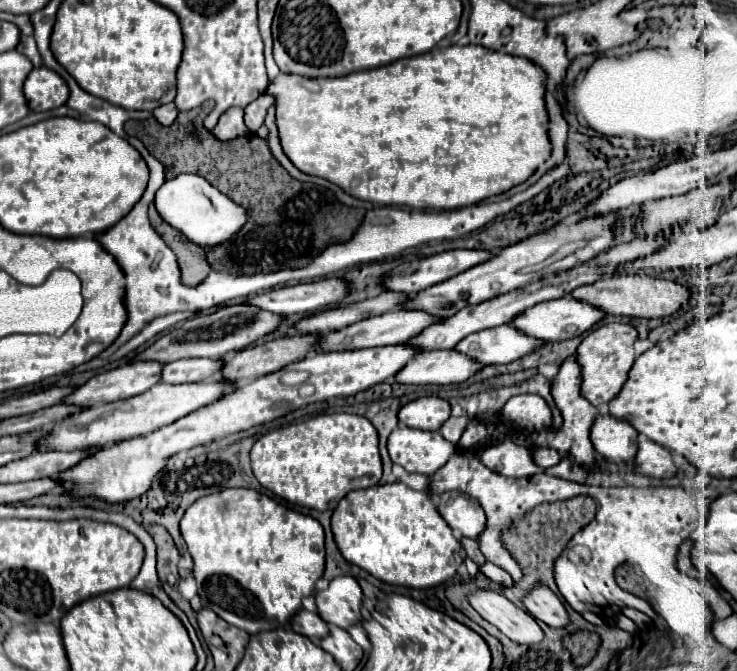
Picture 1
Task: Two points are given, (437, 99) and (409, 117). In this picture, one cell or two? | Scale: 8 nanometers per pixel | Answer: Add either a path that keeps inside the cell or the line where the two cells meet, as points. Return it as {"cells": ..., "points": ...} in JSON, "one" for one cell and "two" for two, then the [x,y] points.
{"cells":"one","points":[[423,110]]}

